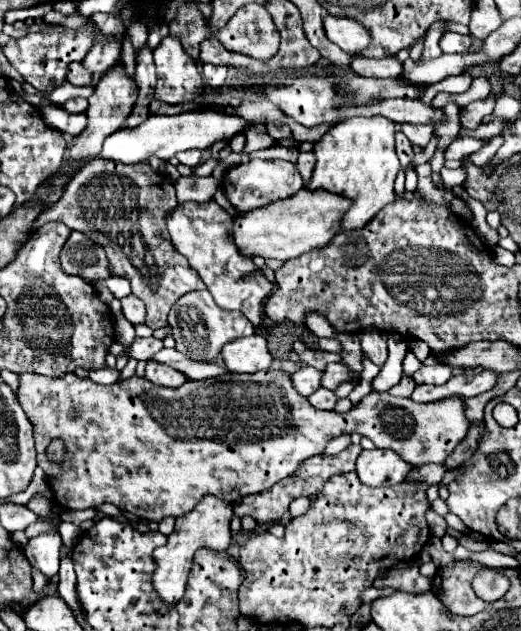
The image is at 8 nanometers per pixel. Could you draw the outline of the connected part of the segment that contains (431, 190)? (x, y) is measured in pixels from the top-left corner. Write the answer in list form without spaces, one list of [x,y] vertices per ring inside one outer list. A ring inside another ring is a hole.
[[[423,163],[419,165],[417,169],[417,175],[419,175],[419,185],[417,185],[417,193],[421,197],[425,197],[425,201],[433,203],[433,205],[445,205],[449,207],[449,201],[453,199],[453,195],[449,191],[439,191],[433,181],[431,181],[431,165],[429,163]]]

